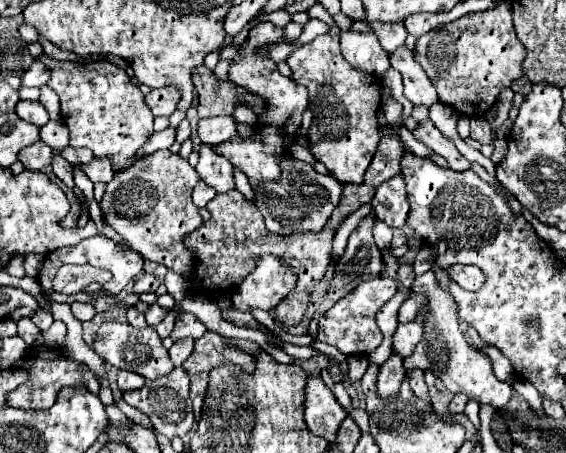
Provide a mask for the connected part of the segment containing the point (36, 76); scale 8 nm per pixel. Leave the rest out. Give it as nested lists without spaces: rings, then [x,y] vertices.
[[[33,62],[31,66],[29,66],[29,70],[23,74],[23,78],[21,78],[21,84],[23,86],[37,86],[37,88],[41,88],[43,84],[47,84],[47,80],[49,80],[49,70],[47,70],[47,66],[43,64],[43,62]]]

